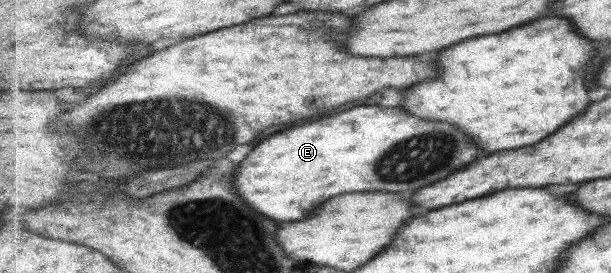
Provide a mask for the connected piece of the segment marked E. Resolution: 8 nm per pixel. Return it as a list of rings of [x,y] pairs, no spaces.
[[[357,106],[267,138],[239,164],[235,186],[239,194],[265,216],[277,222],[297,222],[305,220],[307,212],[311,216],[323,202],[339,194],[385,190],[403,192],[409,198],[417,190],[475,162],[479,154],[485,154],[485,150],[477,148],[477,144],[453,124],[421,120],[401,107]]]

